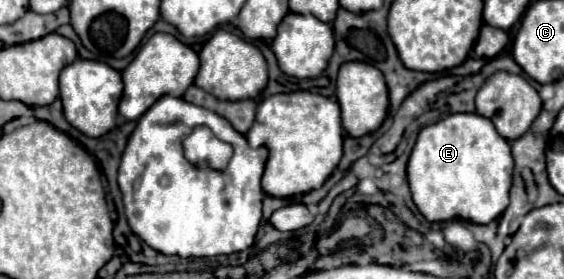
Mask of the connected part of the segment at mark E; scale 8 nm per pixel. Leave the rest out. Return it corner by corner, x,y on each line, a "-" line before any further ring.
453,113
419,131
417,143
409,157
407,177
409,177
413,201
417,209
425,215
425,219
447,221
461,217
461,219
469,219
471,223
485,225
497,219
509,205
509,189
513,177
511,147
501,135
497,135
491,119
485,119
483,115
477,113

